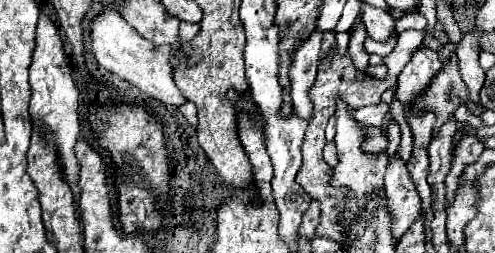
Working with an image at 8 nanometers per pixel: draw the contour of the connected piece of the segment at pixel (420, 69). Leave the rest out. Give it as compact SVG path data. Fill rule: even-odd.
M419 46L409 64L401 70L397 78L397 100L403 104L403 108L409 108L409 104L427 88L431 78L441 70L441 62L435 50Z

